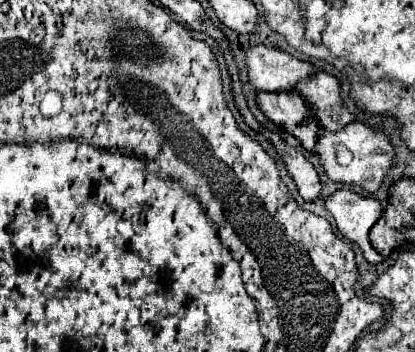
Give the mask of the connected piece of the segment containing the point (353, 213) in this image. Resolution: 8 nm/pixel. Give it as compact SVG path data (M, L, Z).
M339 189L325 199L325 209L333 215L339 233L357 243L369 263L377 265L383 261L383 257L369 243L369 229L383 213L377 199L363 197L349 189Z

